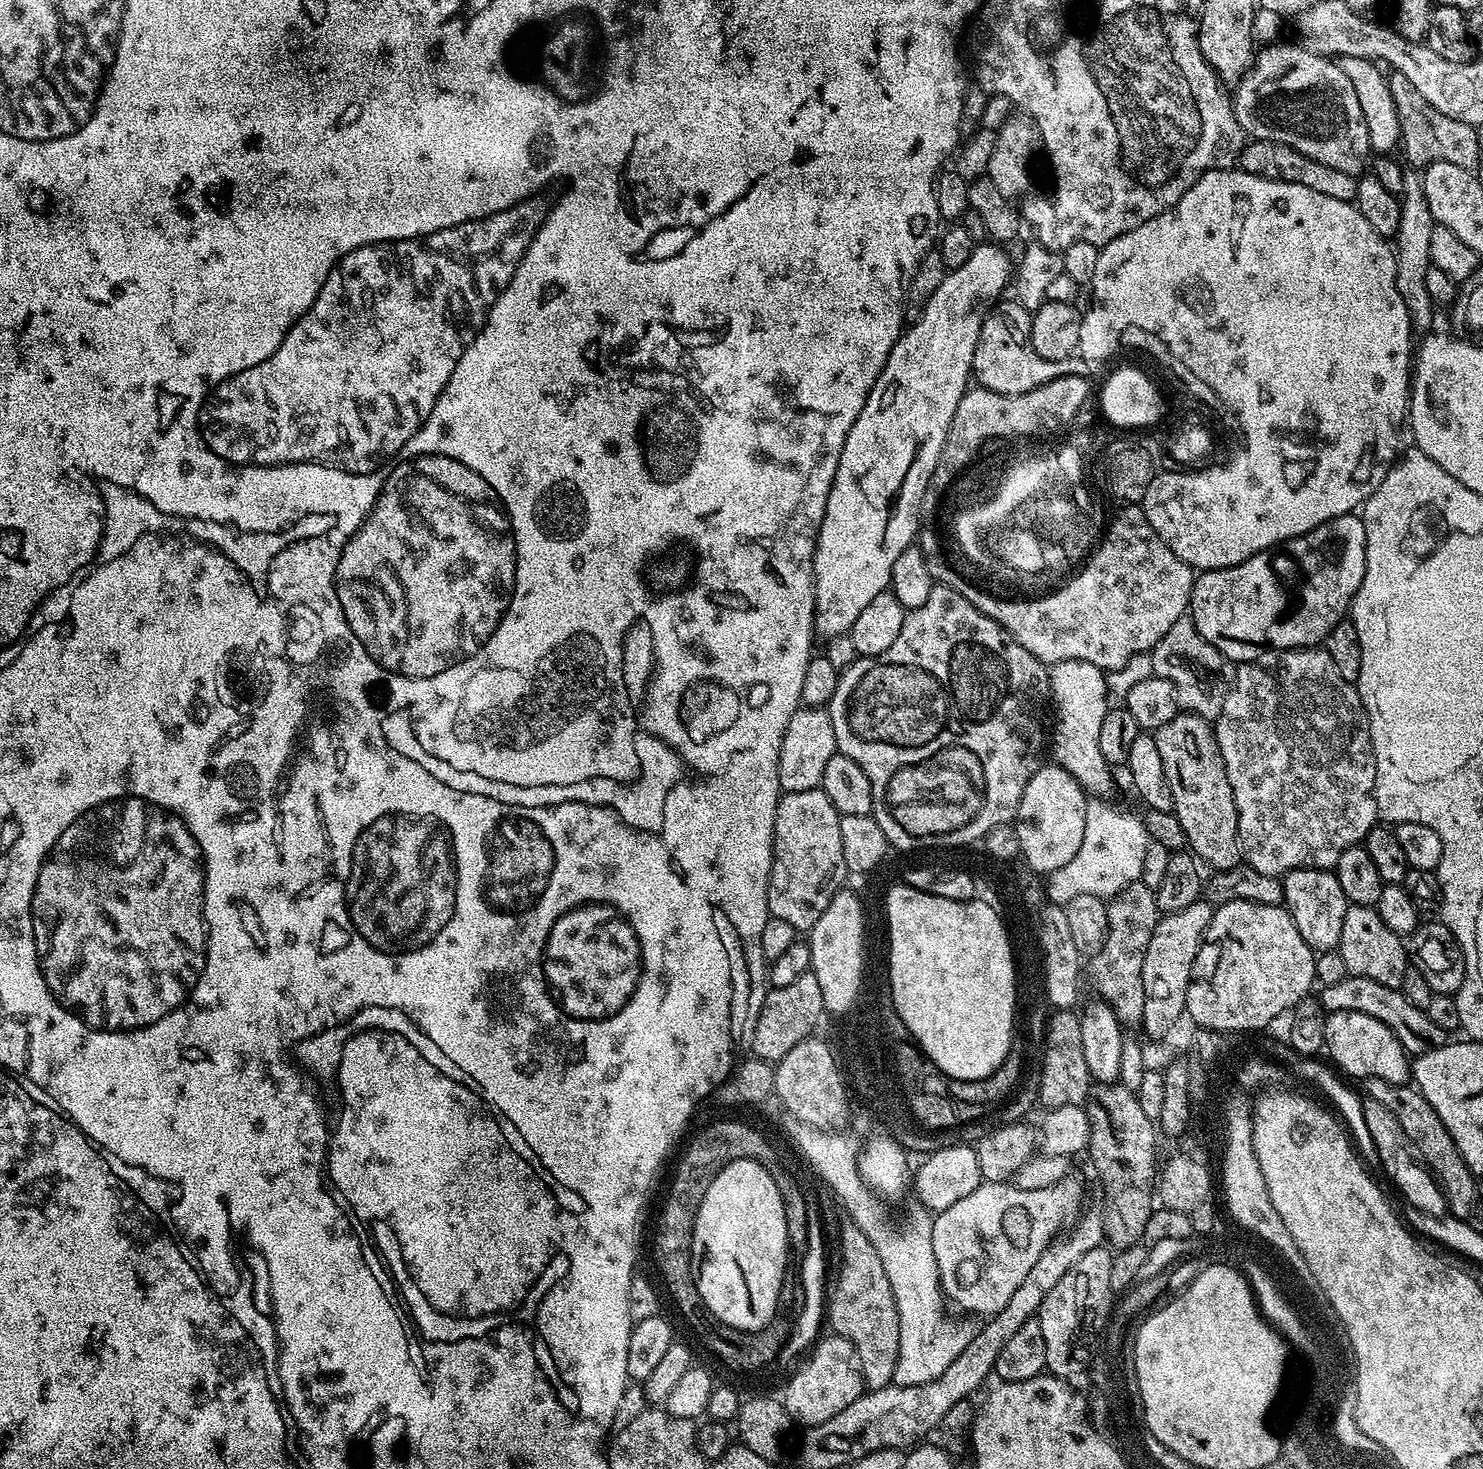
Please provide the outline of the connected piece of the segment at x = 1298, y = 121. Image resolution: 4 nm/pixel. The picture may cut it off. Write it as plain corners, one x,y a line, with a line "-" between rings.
1296,42
1272,44
1255,53
1252,68
1235,85
1234,95
1240,104
1232,104
1232,109
1245,137
1285,144
1326,166
1334,166
1334,170
1342,170
1342,174
1359,177
1363,168
1369,167
1372,147
1366,118
1362,118
1362,106
1358,106
1358,94
1354,94
1354,86
1350,86
1350,78
1342,74
1335,59
1314,54

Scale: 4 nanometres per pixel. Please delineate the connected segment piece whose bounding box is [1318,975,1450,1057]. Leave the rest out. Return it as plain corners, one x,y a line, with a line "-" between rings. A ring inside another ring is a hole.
1348,975
1342,978
1342,982
1334,982
1334,986
1323,986
1319,991
1318,1004
1325,1013
1354,1010
1358,1014
1370,1014
1370,1018
1378,1018
1382,1026
1390,1029
1394,1038
1398,1038
1398,1042
1402,1042
1402,1046
1413,1057
1449,1043
1449,1032
1442,1030
1442,1026
1437,1026
1431,1020
1430,1014
1414,1006
1414,1002
1410,1002
1410,998
1406,998
1398,988
1382,986
1382,982
1373,982
1371,978

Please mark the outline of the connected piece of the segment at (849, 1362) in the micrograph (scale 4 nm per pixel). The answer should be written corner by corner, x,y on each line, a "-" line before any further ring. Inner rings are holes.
828,1334
825,1340
817,1339
812,1353
804,1360
804,1365
793,1374
784,1388
782,1403
788,1415
797,1425
811,1426
826,1422
838,1410
846,1410
865,1391
864,1380
856,1363
856,1351
844,1336

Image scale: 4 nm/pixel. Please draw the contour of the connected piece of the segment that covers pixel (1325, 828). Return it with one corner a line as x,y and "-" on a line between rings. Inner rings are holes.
1323,647
1285,648
1283,650
1264,650
1259,656
1235,669
1232,689
1222,702
1222,714
1214,721
1218,750
1222,750
1222,762
1226,766
1226,778
1230,778
1230,790
1234,794
1234,806
1238,810
1238,838
1243,863
1249,864
1262,874
1283,877
1285,872
1295,868
1335,869
1342,850
1360,844
1371,828
1377,827
1376,810
1376,759
1372,753
1370,721
1364,709
1362,698
1355,683
1346,678
1334,666
1334,658

